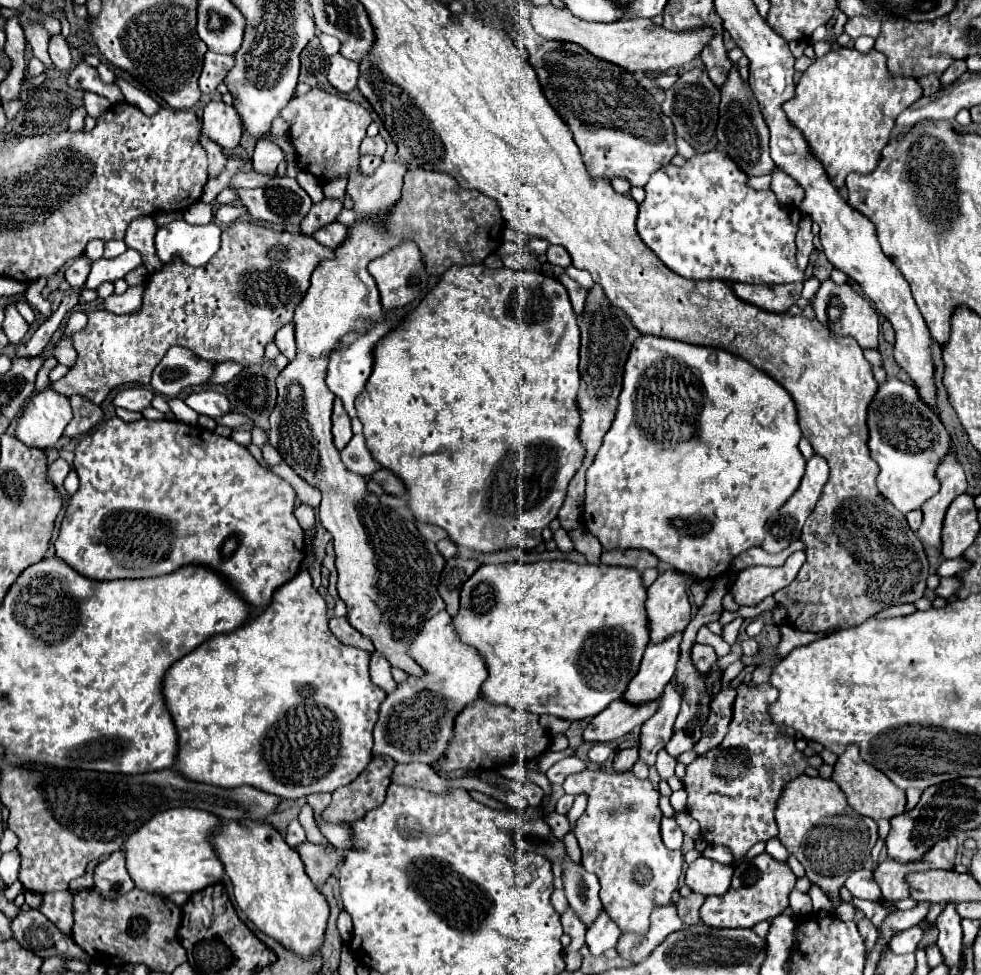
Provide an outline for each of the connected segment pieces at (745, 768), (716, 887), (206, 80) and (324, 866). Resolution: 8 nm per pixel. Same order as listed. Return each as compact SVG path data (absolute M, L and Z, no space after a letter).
M741 684L725 740L687 766L683 784L689 794L687 812L701 824L701 836L709 844L723 844L731 850L733 862L741 860L755 842L777 836L775 804L791 778L801 776L813 760L795 748L791 728L773 724L767 708L777 696L779 692L771 684Z
M699 856L693 864L689 864L685 872L685 884L699 894L715 894L721 896L729 890L733 878L733 866L721 864L717 860Z
M207 52L205 62L203 62L203 72L199 78L199 88L203 94L213 92L225 78L225 74L233 66L233 56L227 54L217 54L217 52Z
M303 842L295 850L301 854L301 860L305 864L305 872L313 880L313 884L327 882L331 872L341 862L341 858L335 852L329 852L323 846L317 846L311 842Z

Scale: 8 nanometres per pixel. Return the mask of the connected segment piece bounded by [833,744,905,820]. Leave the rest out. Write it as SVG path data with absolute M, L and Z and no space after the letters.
M855 744L847 746L843 756L839 756L833 772L833 780L839 784L839 788L845 792L849 806L859 812L861 816L869 816L873 820L891 820L893 816L905 812L905 792L897 788L883 772L873 768L871 764L863 762L859 756L859 748Z

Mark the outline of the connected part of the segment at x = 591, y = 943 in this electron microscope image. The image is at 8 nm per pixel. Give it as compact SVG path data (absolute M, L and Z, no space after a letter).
M601 912L595 924L587 930L587 946L593 956L603 956L605 950L617 946L619 936L621 936L619 926L605 912Z

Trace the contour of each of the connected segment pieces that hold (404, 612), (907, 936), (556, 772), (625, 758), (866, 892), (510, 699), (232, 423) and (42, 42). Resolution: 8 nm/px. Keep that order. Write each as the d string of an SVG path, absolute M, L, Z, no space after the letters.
M413 168L405 174L403 196L387 216L379 216L379 220L357 220L345 238L345 242L335 250L333 260L323 260L313 270L311 288L307 290L301 306L295 310L295 336L297 336L297 356L291 360L281 374L277 376L277 406L271 412L271 430L269 442L277 448L281 458L311 486L319 488L323 500L319 506L319 520L323 528L333 536L335 546L335 566L339 572L337 592L347 604L347 620L349 624L359 630L363 636L369 636L375 648L387 656L391 666L401 668L409 676L423 676L423 670L415 660L411 660L407 648L411 646L413 636L417 636L423 624L437 612L445 610L443 598L437 592L437 582L443 572L445 558L437 550L437 546L421 536L415 528L413 520L405 520L395 510L383 506L375 494L367 490L367 478L355 474L345 468L341 462L339 450L333 444L331 434L331 410L333 410L333 392L325 386L325 370L329 364L329 354L335 350L339 340L349 334L363 334L367 328L383 320L383 306L381 306L376 282L370 275L368 264L371 260L383 256L387 250L397 248L403 240L415 240L421 250L421 260L429 276L441 276L449 266L461 264L481 264L483 258L493 254L501 246L501 232L503 232L503 216L500 214L496 201L475 194L471 190L461 190L453 176L445 172L431 172L423 168Z
M909 928L909 930L903 930L903 932L895 932L891 936L891 952L895 954L905 954L905 952L915 952L919 942L923 938L923 930L921 928Z
M569 756L569 758L563 758L559 760L557 764L553 764L549 770L547 770L547 778L551 780L551 784L563 784L563 780L573 774L573 772L581 772L585 766L583 760L579 760L577 756Z
M625 748L625 750L621 750L621 752L615 754L613 766L615 766L615 770L625 772L625 770L629 770L637 762L637 758L639 758L637 756L637 748Z
M857 870L853 872L847 882L845 882L845 888L851 892L851 896L855 898L861 898L861 900L871 900L871 902L877 902L879 906L883 906L887 910L887 914L895 914L897 908L883 900L883 894L879 892L879 886L875 884L873 880L873 872L871 870Z
M557 560L557 562L533 562L533 564L517 564L517 562L507 562L507 564L483 564L477 568L477 572L463 584L461 590L461 608L459 616L453 618L455 630L459 638L465 644L471 644L477 648L485 660L487 660L487 670L489 678L483 682L481 692L491 704L507 704L517 710L527 710L533 714L553 714L563 720L585 720L593 718L603 708L607 708L613 700L621 698L631 682L631 678L639 672L639 664L643 658L643 652L649 644L649 632L647 632L647 586L643 584L643 578L639 572L631 568L619 568L619 566L605 566L605 564L573 564L567 560Z
M229 412L221 417L218 417L217 424L221 426L227 426L231 429L238 429L244 424L254 426L253 421L247 416L233 412Z
M27 26L25 30L25 38L33 48L33 54L49 68L51 60L47 54L47 42L49 42L49 32L43 26Z

